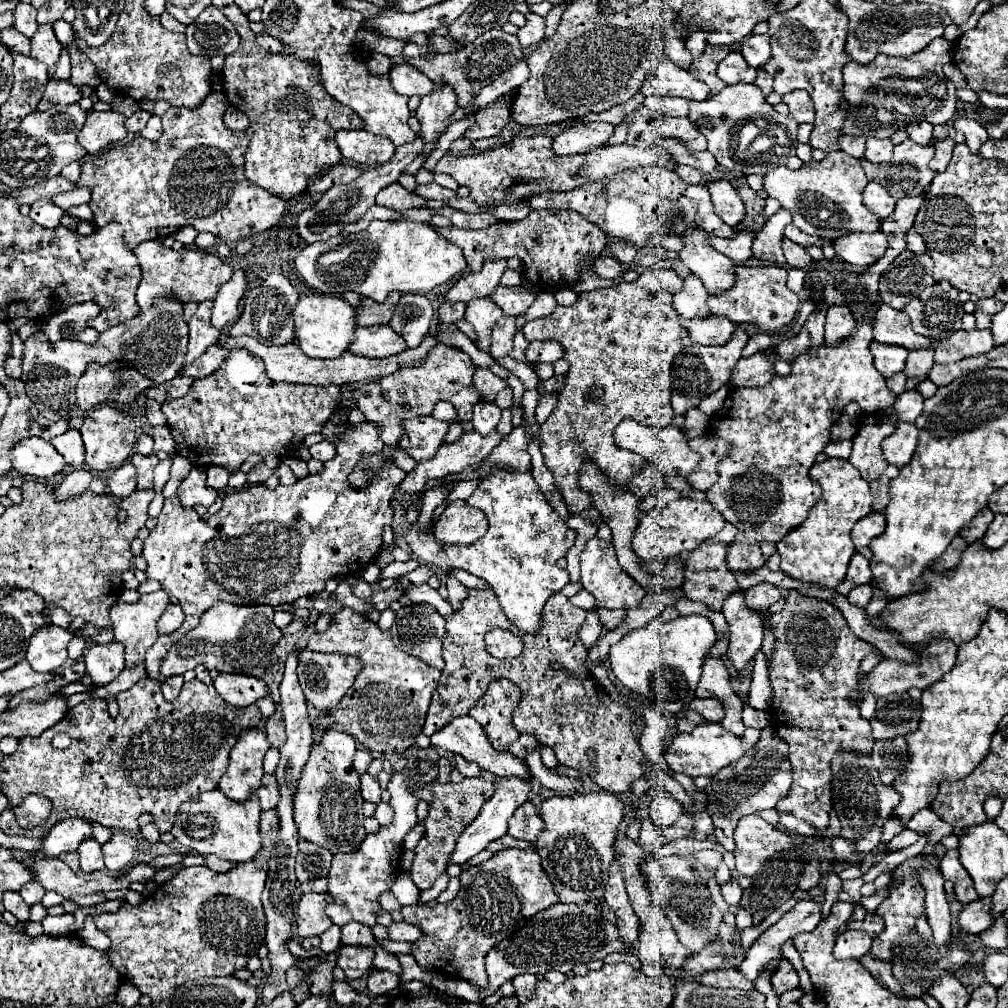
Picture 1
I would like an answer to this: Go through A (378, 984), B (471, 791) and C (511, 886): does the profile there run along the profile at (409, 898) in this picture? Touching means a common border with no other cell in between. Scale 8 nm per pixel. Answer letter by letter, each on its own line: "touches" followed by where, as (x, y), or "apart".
A: apart
B: touches (413, 881)
C: touches (410, 905)

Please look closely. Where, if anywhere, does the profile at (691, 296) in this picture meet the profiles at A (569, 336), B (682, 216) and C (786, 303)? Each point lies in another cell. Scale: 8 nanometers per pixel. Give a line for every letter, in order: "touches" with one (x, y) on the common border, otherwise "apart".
A: touches (676, 311)
B: apart
C: touches (708, 307)

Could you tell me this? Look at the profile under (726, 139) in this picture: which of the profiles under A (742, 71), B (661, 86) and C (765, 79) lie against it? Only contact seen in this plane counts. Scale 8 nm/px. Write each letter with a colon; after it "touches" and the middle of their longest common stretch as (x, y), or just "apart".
A: touches (740, 82)
B: touches (699, 100)
C: touches (760, 89)

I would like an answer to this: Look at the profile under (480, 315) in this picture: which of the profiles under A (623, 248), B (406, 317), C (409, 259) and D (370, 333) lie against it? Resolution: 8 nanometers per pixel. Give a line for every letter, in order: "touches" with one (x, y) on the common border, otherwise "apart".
A: apart
B: apart
C: apart
D: apart

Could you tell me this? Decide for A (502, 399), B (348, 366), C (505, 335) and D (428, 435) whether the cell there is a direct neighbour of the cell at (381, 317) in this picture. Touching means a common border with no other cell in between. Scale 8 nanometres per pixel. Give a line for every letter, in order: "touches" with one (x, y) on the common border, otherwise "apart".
A: apart
B: apart
C: apart
D: apart

